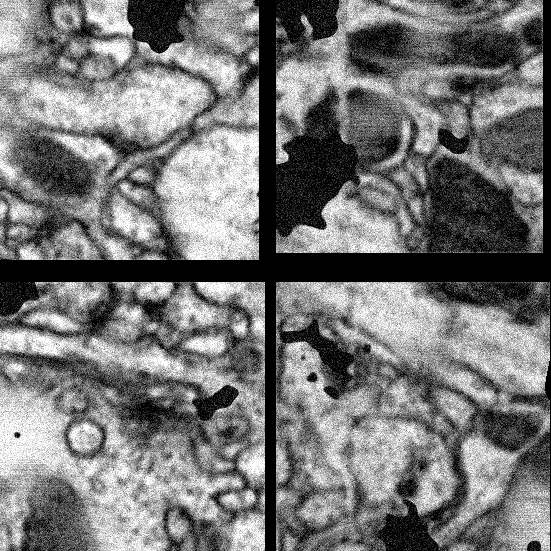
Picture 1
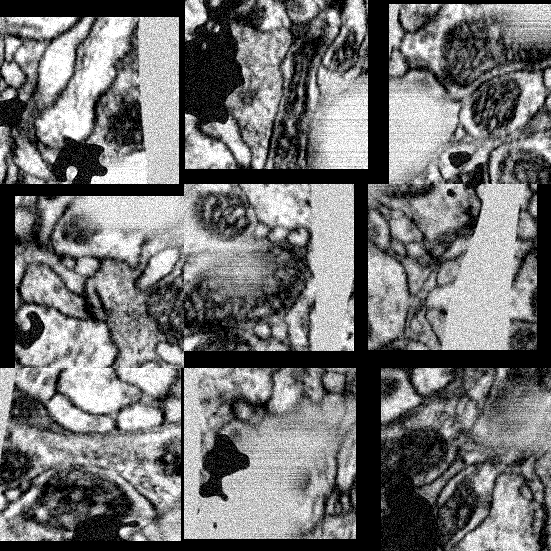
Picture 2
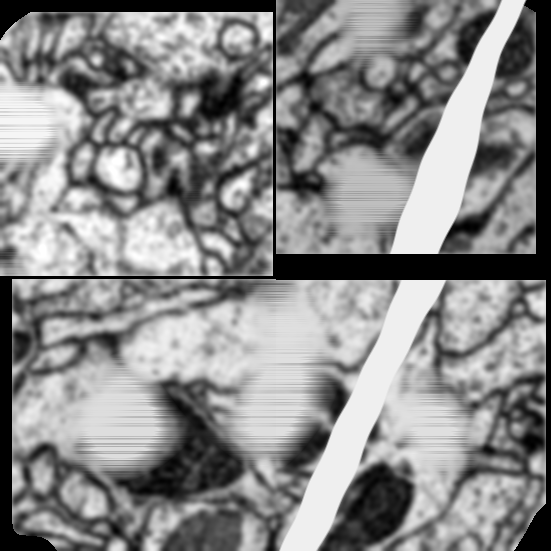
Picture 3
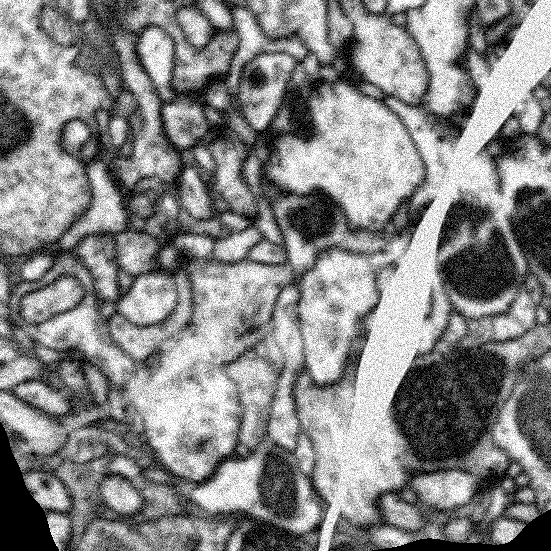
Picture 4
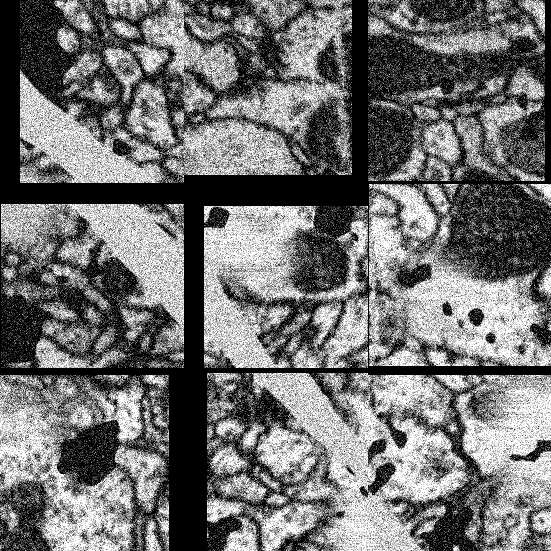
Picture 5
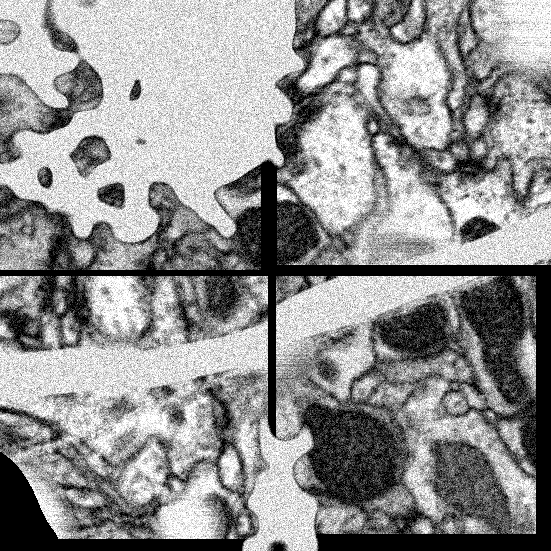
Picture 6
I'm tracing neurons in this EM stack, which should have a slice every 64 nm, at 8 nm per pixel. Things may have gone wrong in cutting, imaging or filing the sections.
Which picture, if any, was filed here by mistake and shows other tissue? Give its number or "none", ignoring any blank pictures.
2

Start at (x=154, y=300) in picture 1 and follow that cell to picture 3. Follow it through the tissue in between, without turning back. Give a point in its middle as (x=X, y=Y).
(x=309, y=145)

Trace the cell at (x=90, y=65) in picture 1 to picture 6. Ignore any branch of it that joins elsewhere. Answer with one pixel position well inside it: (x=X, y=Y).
(x=328, y=56)

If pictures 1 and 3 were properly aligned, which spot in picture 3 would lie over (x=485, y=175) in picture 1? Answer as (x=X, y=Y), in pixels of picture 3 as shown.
(x=204, y=493)

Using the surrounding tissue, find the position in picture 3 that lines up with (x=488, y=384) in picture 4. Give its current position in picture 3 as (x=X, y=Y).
(x=206, y=474)

